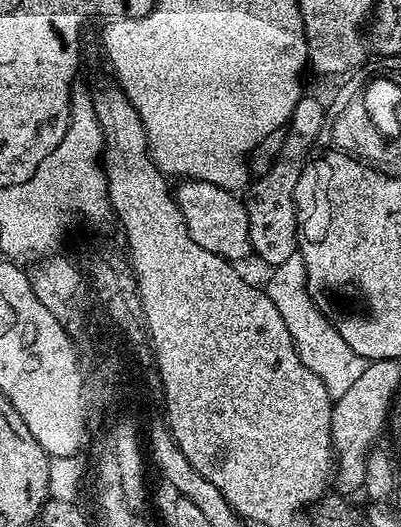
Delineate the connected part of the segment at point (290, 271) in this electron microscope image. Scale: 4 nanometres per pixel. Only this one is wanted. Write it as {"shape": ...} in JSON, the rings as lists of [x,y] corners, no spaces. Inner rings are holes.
{"shape":[[[299,252],[292,254],[283,264],[274,267],[270,274],[272,275],[267,284],[265,283],[266,294],[270,296],[271,302],[278,309],[279,316],[291,333],[300,359],[309,371],[319,376],[329,397],[337,401],[363,374],[367,365],[366,359],[354,352],[340,336],[336,325],[331,320],[329,322],[315,306],[308,287],[305,261]]]}

